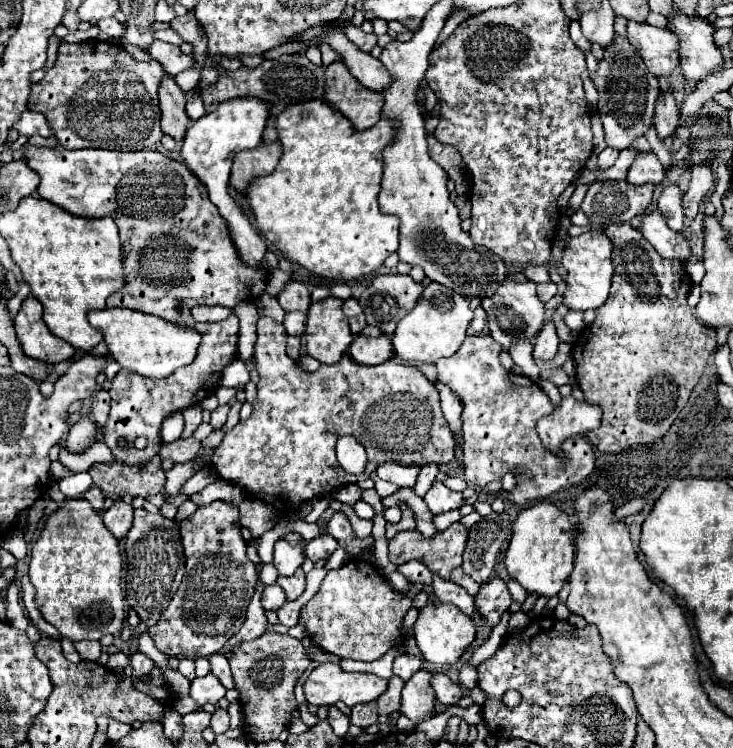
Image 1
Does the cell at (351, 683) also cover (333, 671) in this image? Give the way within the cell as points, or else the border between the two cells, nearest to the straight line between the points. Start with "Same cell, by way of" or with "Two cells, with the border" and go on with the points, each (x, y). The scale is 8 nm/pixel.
Same cell, by way of (341, 680)

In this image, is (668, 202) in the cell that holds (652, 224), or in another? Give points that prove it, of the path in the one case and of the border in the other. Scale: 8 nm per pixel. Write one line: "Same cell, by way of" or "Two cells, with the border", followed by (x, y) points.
Two cells, with the border (657, 209), (660, 211), (660, 214), (663, 216), (663, 219), (666, 220), (666, 224), (672, 230), (683, 231)

